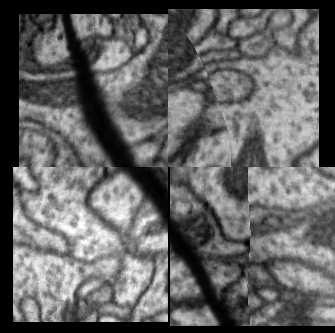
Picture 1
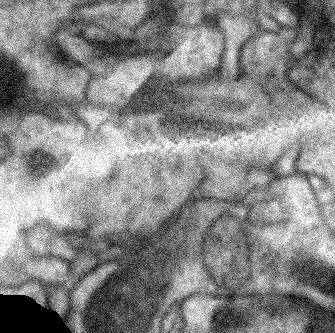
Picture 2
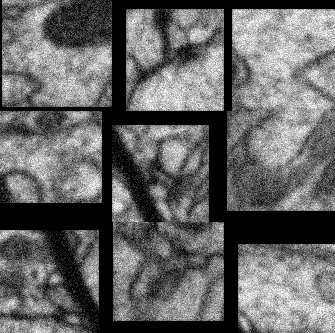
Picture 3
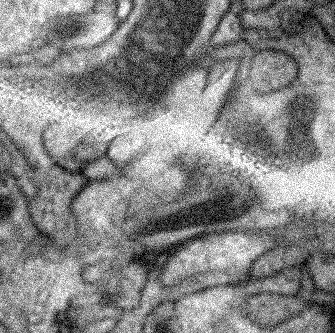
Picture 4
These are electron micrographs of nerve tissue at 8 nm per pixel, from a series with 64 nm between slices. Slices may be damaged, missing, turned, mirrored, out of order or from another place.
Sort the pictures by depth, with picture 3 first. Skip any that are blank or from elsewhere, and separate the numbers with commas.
3, 2, 1, 4

